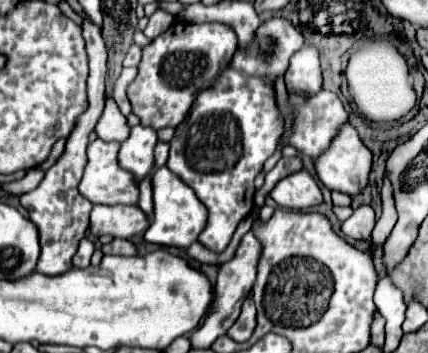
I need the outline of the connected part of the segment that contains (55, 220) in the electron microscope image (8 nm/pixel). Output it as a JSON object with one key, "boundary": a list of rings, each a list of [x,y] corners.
{"boundary":[[[85,20],[83,22],[83,38],[87,44],[87,54],[89,54],[89,78],[87,78],[87,110],[79,116],[79,122],[75,122],[75,130],[71,130],[69,138],[67,138],[67,146],[65,152],[59,156],[59,160],[45,172],[41,184],[23,194],[21,196],[21,206],[29,212],[29,220],[35,222],[37,230],[39,230],[39,240],[41,240],[41,256],[39,256],[39,264],[37,270],[41,274],[47,276],[59,276],[63,272],[67,272],[73,266],[73,256],[75,250],[81,242],[81,238],[87,232],[89,226],[89,212],[93,208],[93,204],[83,198],[77,190],[81,176],[83,176],[83,168],[87,164],[87,138],[91,134],[91,130],[95,128],[103,106],[105,106],[105,64],[107,64],[107,50],[105,50],[105,42],[101,38],[101,30]]]}

